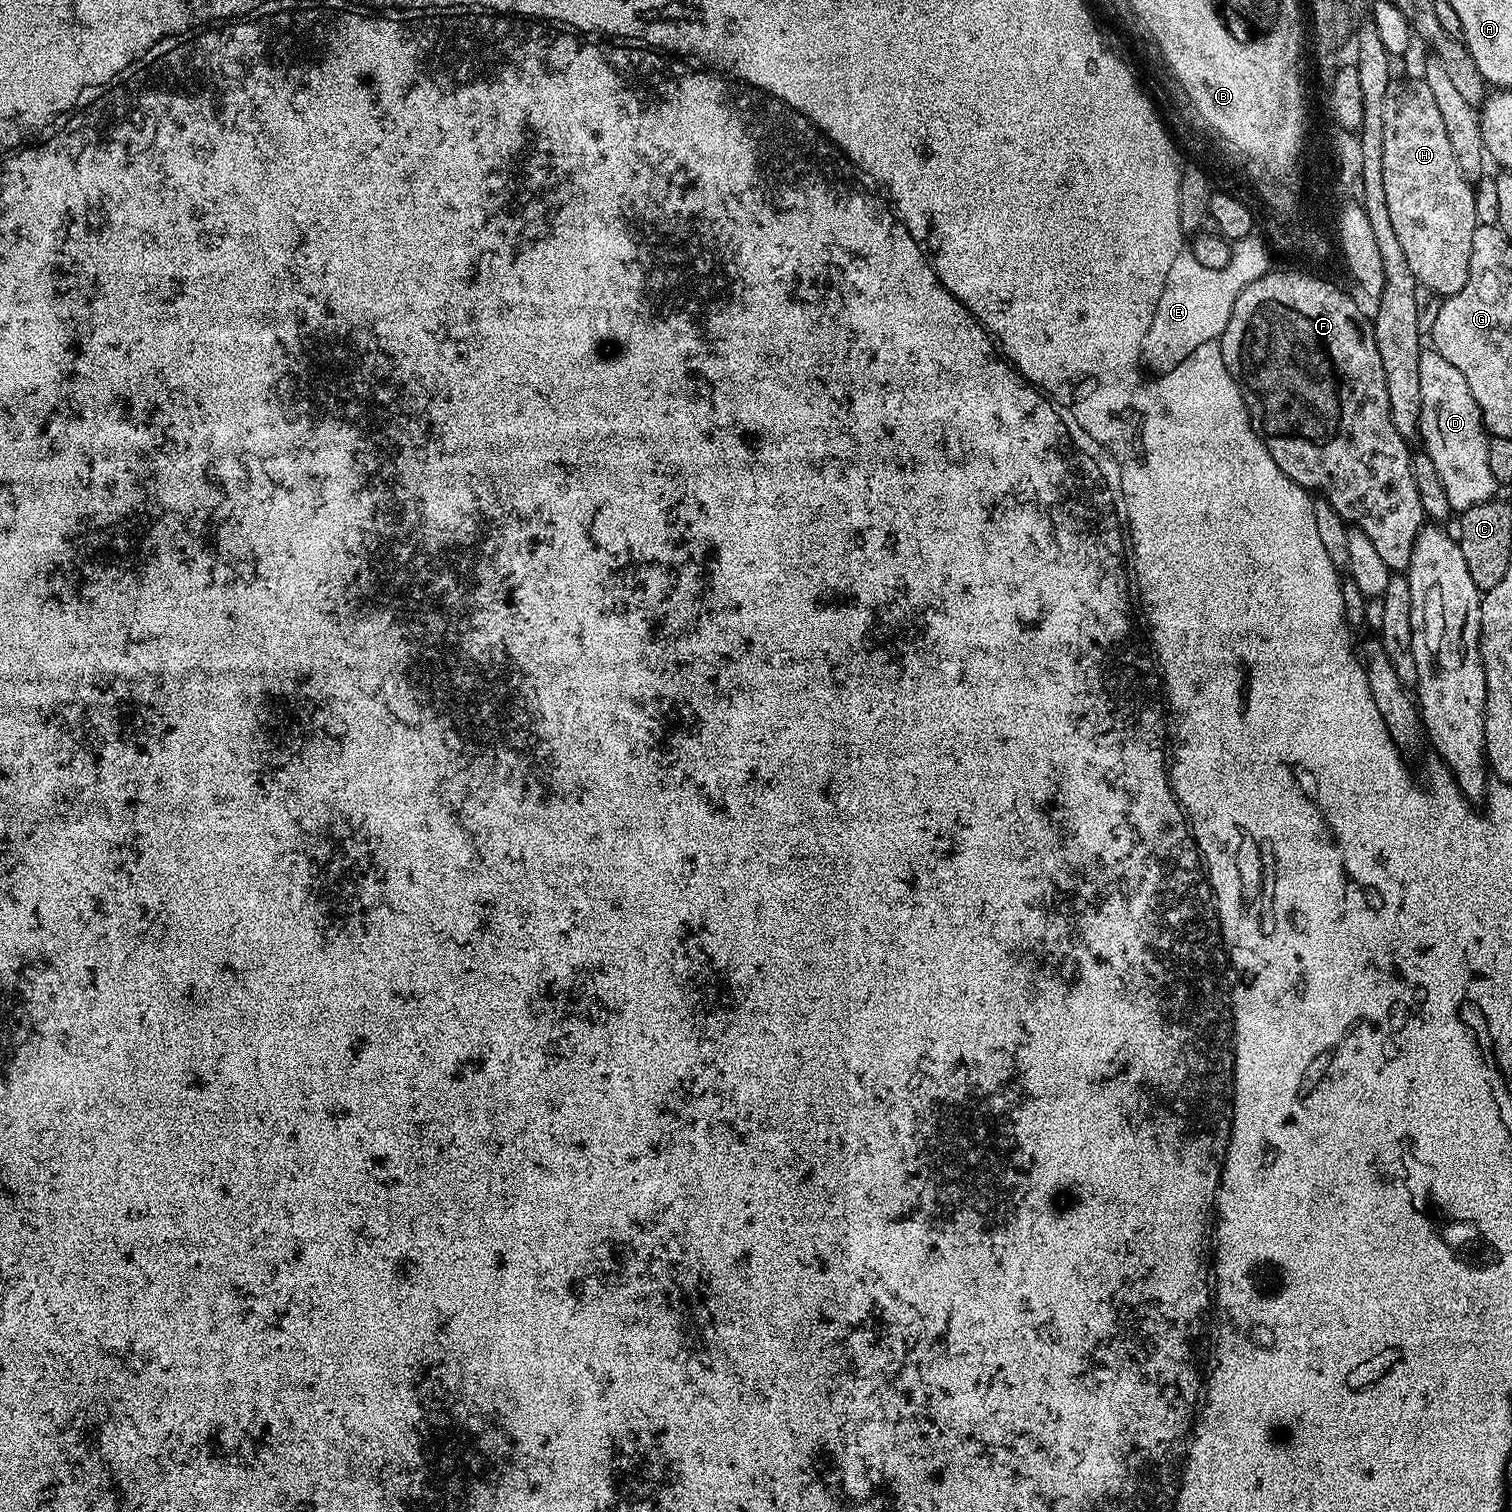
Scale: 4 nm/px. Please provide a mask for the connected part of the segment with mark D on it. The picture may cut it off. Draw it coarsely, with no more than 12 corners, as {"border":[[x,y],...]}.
{"border":[[1418,358],[1419,439],[1461,513],[1493,499],[1489,434],[1466,378]]}

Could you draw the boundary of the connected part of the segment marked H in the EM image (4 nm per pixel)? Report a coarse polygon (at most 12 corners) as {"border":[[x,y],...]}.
{"border":[[1423,78],[1384,99],[1386,206],[1417,285],[1466,286],[1474,188]]}

